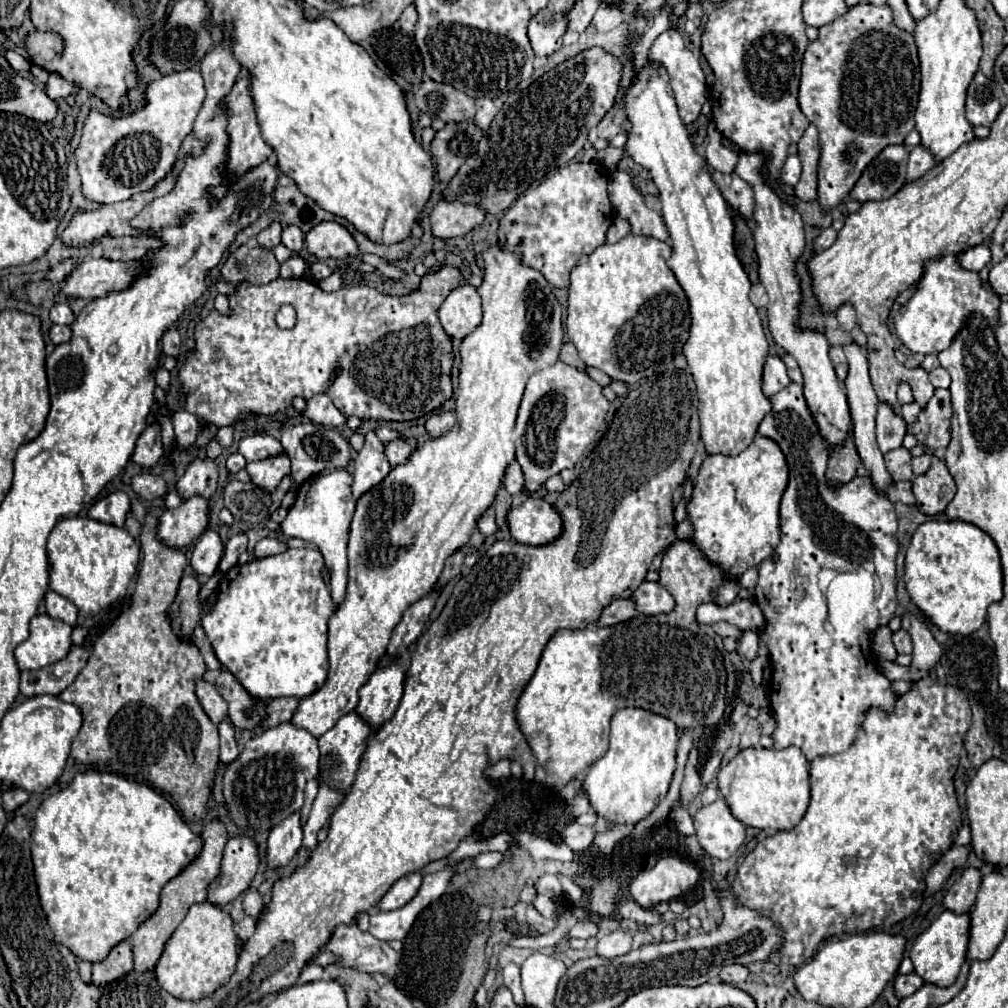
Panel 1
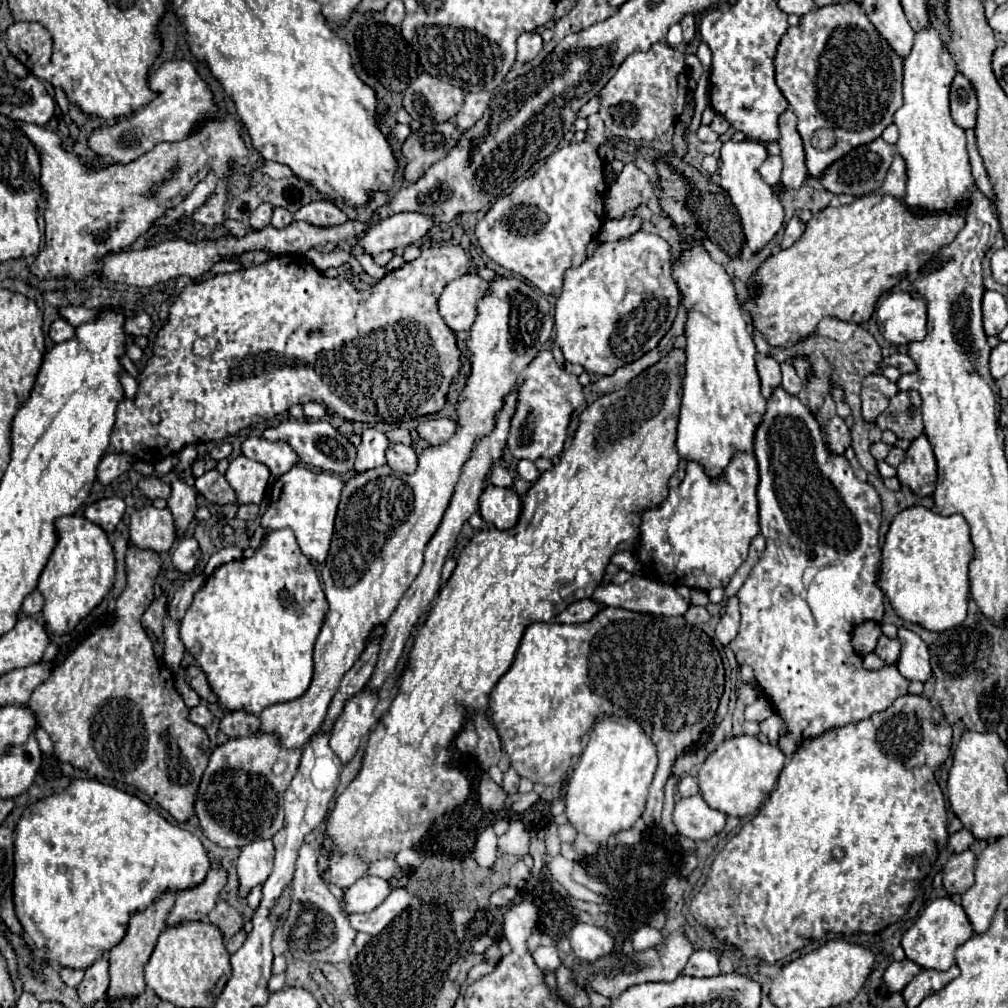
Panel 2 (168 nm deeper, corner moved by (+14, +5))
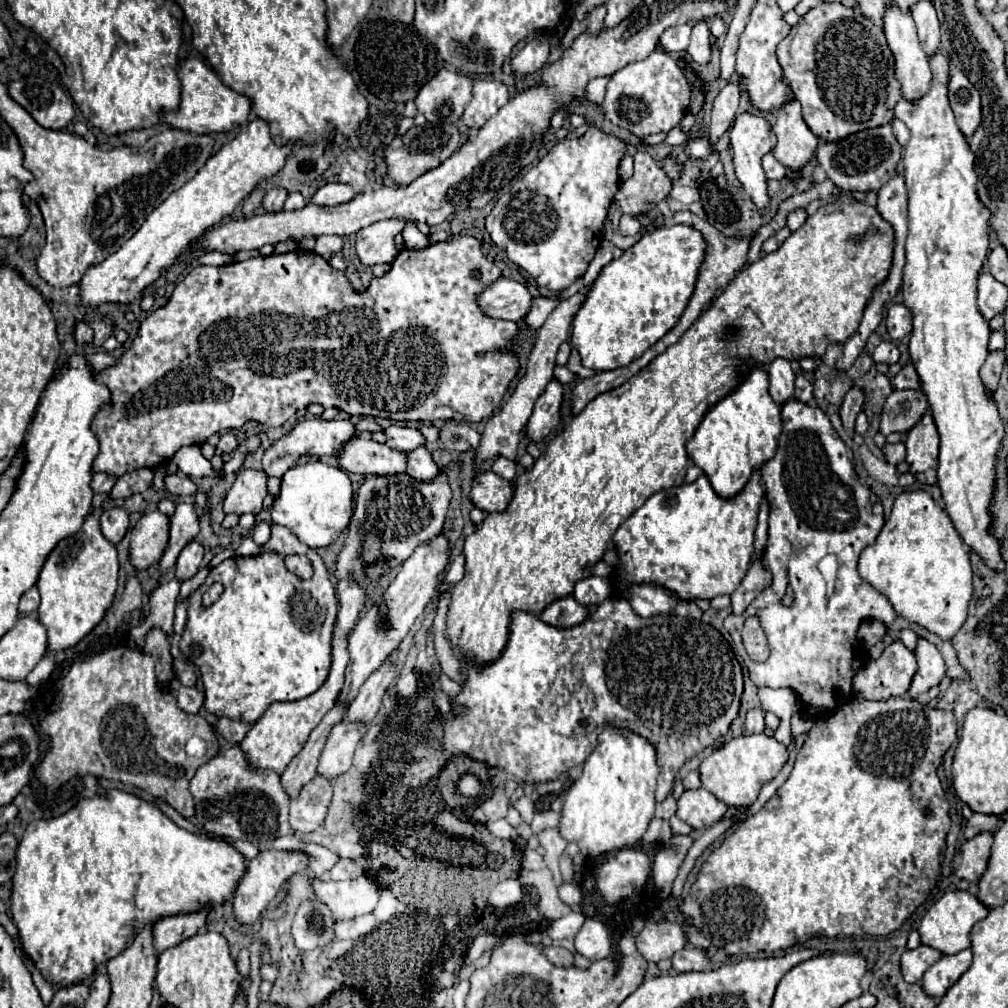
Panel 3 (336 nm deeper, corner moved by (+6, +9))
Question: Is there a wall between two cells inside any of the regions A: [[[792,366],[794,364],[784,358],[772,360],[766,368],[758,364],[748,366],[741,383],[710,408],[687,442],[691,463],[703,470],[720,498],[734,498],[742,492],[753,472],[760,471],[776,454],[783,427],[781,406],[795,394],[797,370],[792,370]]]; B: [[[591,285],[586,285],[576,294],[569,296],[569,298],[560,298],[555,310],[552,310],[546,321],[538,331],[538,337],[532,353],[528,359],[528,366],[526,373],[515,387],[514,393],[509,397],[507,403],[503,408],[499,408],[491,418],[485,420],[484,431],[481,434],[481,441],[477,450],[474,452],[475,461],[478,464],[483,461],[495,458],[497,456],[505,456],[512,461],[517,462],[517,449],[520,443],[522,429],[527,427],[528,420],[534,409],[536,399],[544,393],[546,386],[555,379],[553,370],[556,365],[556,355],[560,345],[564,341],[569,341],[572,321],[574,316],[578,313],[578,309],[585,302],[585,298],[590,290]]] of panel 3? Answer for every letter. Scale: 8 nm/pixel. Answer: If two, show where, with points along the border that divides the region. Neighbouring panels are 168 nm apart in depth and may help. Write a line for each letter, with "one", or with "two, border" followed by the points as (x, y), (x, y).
A: two, border (766, 368), (769, 396), (780, 407)
B: one

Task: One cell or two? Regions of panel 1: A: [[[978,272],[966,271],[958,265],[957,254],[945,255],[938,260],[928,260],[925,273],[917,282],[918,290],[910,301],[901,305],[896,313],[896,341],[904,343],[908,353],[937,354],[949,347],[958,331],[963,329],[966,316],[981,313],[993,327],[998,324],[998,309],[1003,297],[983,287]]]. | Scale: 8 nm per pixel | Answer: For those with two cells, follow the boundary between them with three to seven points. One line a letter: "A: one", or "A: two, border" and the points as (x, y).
A: one

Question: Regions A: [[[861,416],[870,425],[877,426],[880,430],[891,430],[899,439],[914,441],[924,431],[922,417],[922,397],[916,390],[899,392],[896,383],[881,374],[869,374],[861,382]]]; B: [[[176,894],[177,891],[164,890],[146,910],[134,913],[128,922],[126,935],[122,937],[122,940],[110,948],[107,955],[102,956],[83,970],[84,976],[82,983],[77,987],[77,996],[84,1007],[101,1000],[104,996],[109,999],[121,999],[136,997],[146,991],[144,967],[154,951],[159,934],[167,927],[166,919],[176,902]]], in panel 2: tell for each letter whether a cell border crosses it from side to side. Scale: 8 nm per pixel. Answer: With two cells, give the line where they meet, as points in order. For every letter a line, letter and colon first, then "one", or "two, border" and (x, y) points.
A: two, border (898, 393), (889, 400), (887, 406), (877, 416), (875, 424)
B: two, border (107, 955), (109, 984), (106, 995)

